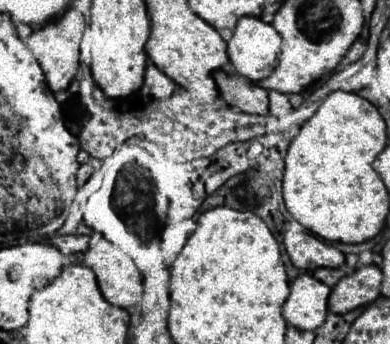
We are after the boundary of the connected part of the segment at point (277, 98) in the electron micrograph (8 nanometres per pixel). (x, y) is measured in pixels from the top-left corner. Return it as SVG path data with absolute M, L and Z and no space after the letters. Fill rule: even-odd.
M270 90L270 92L268 92L268 98L270 98L268 114L284 116L284 114L290 112L290 96L288 96L288 94L282 94L282 92L276 92L276 90Z

